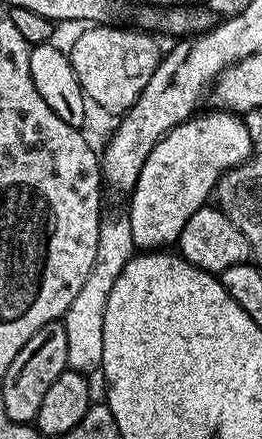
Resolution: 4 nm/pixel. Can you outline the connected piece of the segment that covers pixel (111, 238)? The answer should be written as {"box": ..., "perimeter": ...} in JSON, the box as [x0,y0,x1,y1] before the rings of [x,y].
{"box":[61,214,137,375],"perimeter":[[[106,214],[99,222],[97,239],[97,259],[93,259],[93,271],[89,271],[89,279],[77,291],[73,303],[69,303],[61,320],[65,327],[65,335],[69,338],[69,355],[67,368],[75,369],[84,375],[98,374],[103,368],[103,352],[105,351],[105,303],[109,303],[109,291],[113,291],[113,283],[117,283],[117,275],[125,271],[125,263],[129,263],[137,250],[133,243],[132,225],[126,214]]]}

